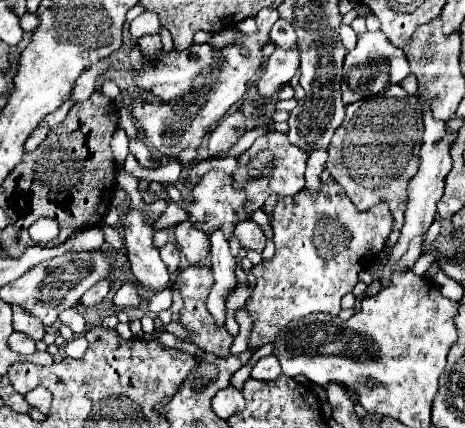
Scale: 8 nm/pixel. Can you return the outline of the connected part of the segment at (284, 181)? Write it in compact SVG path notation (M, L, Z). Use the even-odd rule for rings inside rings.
M270 130L268 134L264 134L264 136L260 136L260 138L258 138L258 140L256 140L244 154L240 154L240 156L238 156L238 168L234 170L232 180L234 180L234 186L236 186L236 188L244 188L244 192L248 194L248 200L246 200L246 206L244 206L244 210L248 212L248 218L250 218L258 208L264 206L264 202L266 202L266 198L268 198L270 194L278 194L278 196L294 196L296 192L300 192L300 190L304 188L306 160L308 160L308 154L306 154L304 150L296 148L294 144L290 144L286 134L272 132L272 130ZM260 150L272 150L272 152L276 154L272 176L268 176L268 178L264 178L264 180L258 180L258 182L248 182L248 180L244 180L246 164L248 164L248 160L254 158L254 154L258 154Z

